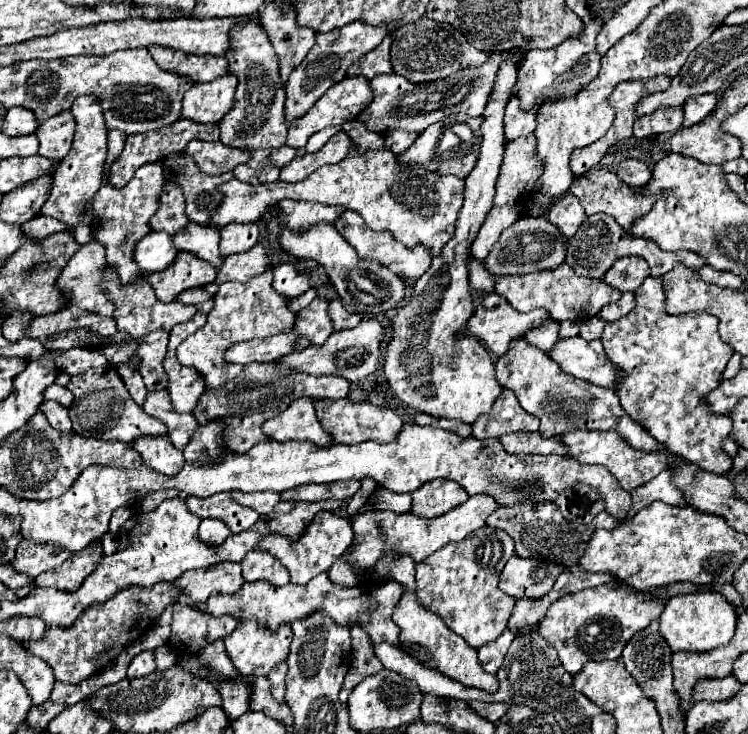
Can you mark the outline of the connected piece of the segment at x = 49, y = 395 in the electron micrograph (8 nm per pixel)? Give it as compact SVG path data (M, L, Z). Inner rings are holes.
M53 384L53 386L49 386L49 388L45 390L45 400L55 400L55 402L59 402L61 406L69 408L71 402L73 402L73 394L71 394L69 388L63 388L63 386Z

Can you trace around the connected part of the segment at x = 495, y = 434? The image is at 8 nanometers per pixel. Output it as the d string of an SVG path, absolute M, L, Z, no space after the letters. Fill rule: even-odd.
M503 388L501 396L493 404L493 410L477 418L477 422L473 422L471 428L473 436L483 440L483 438L499 438L509 432L537 432L539 422L527 410L521 408L511 390Z

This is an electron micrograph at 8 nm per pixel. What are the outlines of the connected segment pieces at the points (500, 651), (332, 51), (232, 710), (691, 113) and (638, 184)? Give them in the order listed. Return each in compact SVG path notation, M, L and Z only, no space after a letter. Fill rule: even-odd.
M505 630L497 640L493 640L487 646L479 648L479 662L485 668L485 672L497 674L497 670L499 670L499 666L503 662L503 656L507 654L507 648L509 648L509 644L513 642L515 636L517 636L515 632Z
M351 22L343 28L331 30L327 34L317 34L317 40L305 60L289 74L289 80L285 84L287 92L287 102L285 102L285 118L287 124L293 122L295 118L303 116L333 84L341 82L345 78L347 68L357 62L363 54L373 50L375 46L381 44L385 36L389 36L391 30L389 26L365 26L363 22Z
M221 682L219 686L219 694L221 694L221 708L225 710L227 718L239 718L241 714L247 712L247 704L249 704L249 688L245 684L231 684L231 682Z
M701 94L697 98L689 98L689 102L685 102L683 106L685 112L683 126L689 128L693 124L699 124L715 110L715 106L717 106L717 94Z
M627 158L627 160L623 160L619 164L617 176L625 184L629 184L631 188L643 188L651 178L651 170L649 170L649 166L645 162L641 162L637 158Z

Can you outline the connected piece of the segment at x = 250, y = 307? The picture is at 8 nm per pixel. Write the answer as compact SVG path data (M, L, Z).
M273 268L259 274L257 278L251 278L245 284L223 282L217 294L213 296L215 306L207 314L207 324L179 344L177 360L187 368L195 368L205 380L207 390L221 390L221 386L231 382L243 370L237 364L225 362L223 354L229 346L251 338L281 334L293 328L295 312L289 308L291 298L281 298L281 294L277 294L277 290L273 290L271 284L273 284Z

